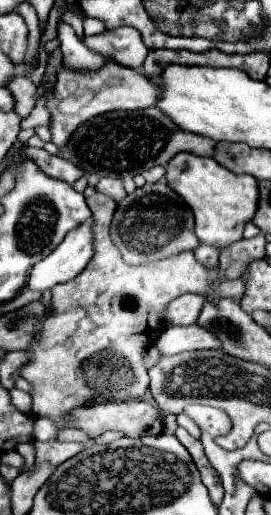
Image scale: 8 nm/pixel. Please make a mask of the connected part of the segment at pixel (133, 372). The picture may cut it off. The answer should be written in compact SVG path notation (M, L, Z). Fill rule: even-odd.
M95 191L87 199L87 205L93 211L93 219L95 219L95 227L93 227L95 255L91 257L89 265L75 279L51 289L53 311L43 321L41 333L35 335L35 339L27 347L27 351L31 353L31 361L21 371L21 377L25 377L29 383L33 383L33 393L31 393L33 415L49 417L49 419L57 421L57 425L61 425L61 427L65 427L65 417L71 409L77 409L77 407L83 407L89 403L109 403L113 399L129 401L129 399L143 397L145 389L149 387L149 375L143 365L143 351L157 339L159 331L163 329L161 319L163 319L163 311L169 301L173 301L175 297L179 297L183 293L201 293L201 295L205 295L207 301L217 301L221 297L231 297L231 299L241 301L241 297L245 293L245 277L235 279L235 281L227 279L221 283L219 291L211 291L209 281L217 279L219 271L207 269L201 263L197 263L193 251L183 251L169 259L161 259L161 261L153 261L153 263L145 263L145 265L137 265L137 267L127 265L109 235L109 227L113 221L113 211L117 209L117 201L105 193Z

